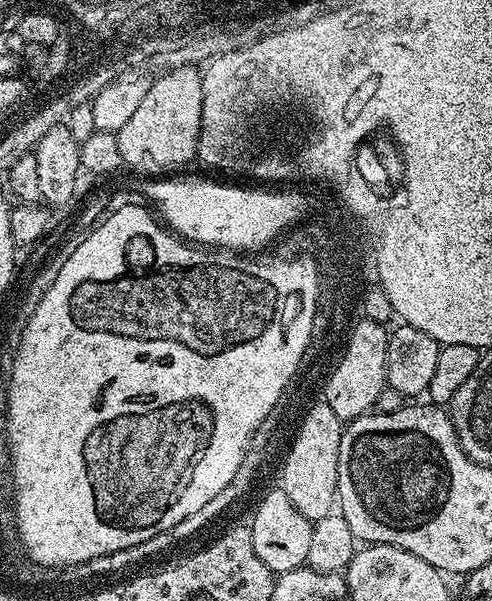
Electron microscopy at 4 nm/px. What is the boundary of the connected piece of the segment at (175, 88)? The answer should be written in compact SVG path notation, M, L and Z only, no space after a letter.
M182 66L158 77L132 119L116 136L122 164L138 175L170 175L181 165L195 160L198 132L202 126L202 75L197 68Z

